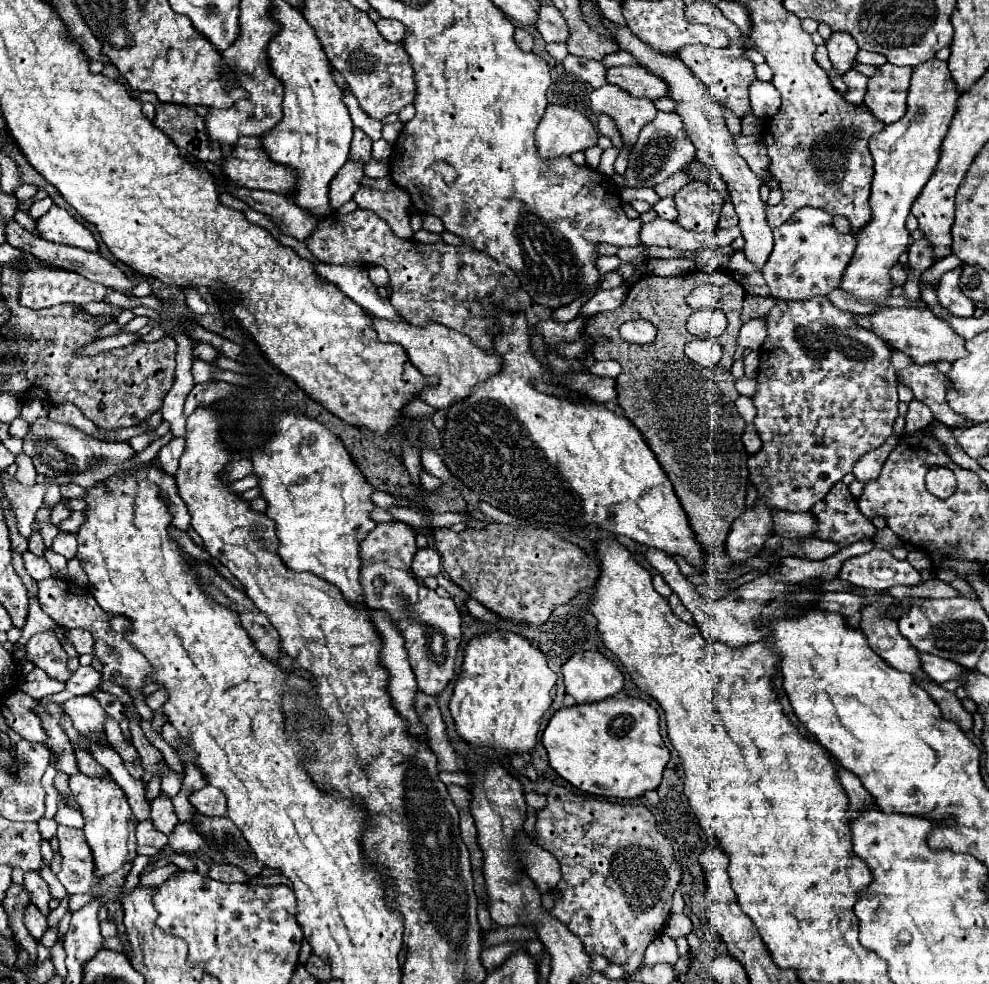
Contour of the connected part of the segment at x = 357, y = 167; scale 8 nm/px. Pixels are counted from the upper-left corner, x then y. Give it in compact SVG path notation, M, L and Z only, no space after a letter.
M348 160L330 184L330 206L338 210L342 204L352 200L354 192L360 188L362 178L364 178L364 164L360 164L360 160Z

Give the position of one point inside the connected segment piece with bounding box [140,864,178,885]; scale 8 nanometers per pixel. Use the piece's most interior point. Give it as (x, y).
(156, 877)

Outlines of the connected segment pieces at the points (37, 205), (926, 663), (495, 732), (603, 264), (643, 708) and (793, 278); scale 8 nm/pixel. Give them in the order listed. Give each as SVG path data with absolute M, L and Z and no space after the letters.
M46 197L42 200L37 200L29 209L29 215L34 220L38 220L41 216L48 212L52 204L53 202L50 197Z
M920 654L920 664L922 670L938 684L948 682L948 680L964 680L964 668L960 664L954 664L952 660L944 660L938 656L924 656Z
M496 630L494 634L484 634L480 638L470 640L464 654L462 674L454 686L454 694L450 700L450 712L458 736L462 736L462 740L466 740L474 748L492 748L500 756L534 752L542 716L548 712L552 704L550 690L554 688L554 684L556 684L556 674L548 668L546 656L536 646L532 646L526 638L516 636L512 632Z
M600 256L600 258L598 258L598 270L600 270L602 274L616 270L618 266L620 266L618 256Z
M608 698L594 704L576 704L558 710L542 734L544 748L548 750L550 766L568 780L572 786L586 794L634 800L648 790L656 790L662 782L662 772L670 760L670 752L660 736L658 712L640 698Z
M806 206L796 210L788 222L774 230L774 250L762 269L772 296L786 300L804 300L818 294L830 294L840 286L844 268L854 256L856 240L852 234L836 232L830 220L832 216L828 212Z

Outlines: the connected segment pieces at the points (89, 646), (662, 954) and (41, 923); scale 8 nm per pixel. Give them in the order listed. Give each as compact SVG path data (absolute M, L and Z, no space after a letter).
M72 628L66 632L68 642L76 648L78 654L92 654L94 650L94 638L88 630L80 630L80 628Z
M662 934L646 948L646 956L644 956L642 966L654 966L654 964L664 964L664 962L674 966L676 960L678 960L678 952L676 952L674 940L670 936Z
M32 904L25 909L24 924L28 928L28 932L34 936L34 940L40 940L42 934L48 930L46 916L36 906L32 906Z

